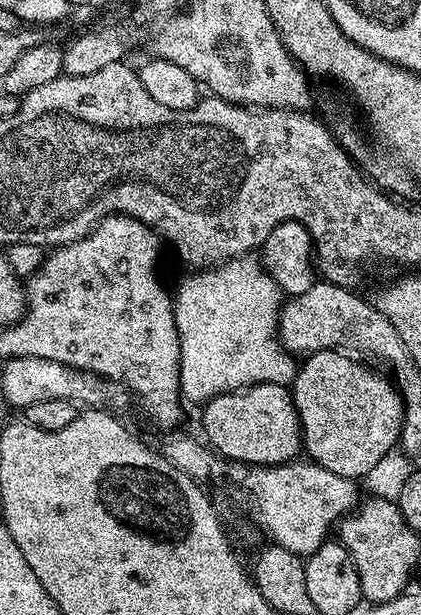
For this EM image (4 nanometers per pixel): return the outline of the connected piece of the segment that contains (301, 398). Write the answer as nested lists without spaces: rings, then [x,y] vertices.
[[[323,349],[307,354],[297,368],[290,392],[300,416],[303,452],[326,471],[334,471],[334,475],[361,479],[397,448],[400,428],[404,425],[404,400],[387,376],[384,378],[382,374],[351,361],[347,355],[347,352],[338,349]]]

